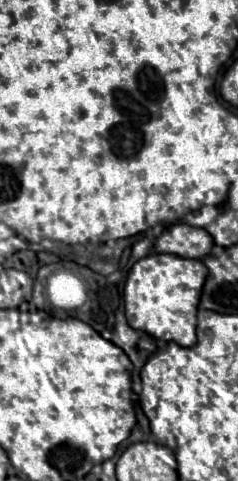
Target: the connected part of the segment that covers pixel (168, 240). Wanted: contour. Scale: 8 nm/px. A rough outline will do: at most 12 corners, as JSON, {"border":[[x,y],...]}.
{"border":[[165,228],[157,252],[201,260],[215,242],[205,228]]}

